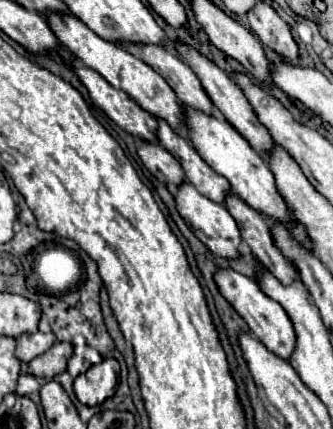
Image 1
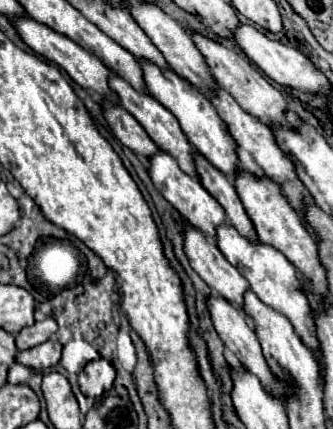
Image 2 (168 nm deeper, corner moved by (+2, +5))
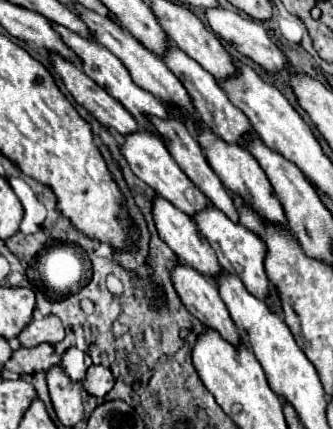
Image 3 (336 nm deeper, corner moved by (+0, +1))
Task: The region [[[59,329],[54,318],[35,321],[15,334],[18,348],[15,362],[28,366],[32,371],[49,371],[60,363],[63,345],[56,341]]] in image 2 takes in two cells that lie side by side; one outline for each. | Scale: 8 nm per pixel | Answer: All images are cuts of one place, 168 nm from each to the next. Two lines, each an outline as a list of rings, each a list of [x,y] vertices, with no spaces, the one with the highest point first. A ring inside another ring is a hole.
[[[49,317],[42,321],[35,321],[30,326],[25,326],[25,328],[15,334],[15,343],[18,351],[34,348],[34,346],[38,346],[42,342],[55,338],[58,329],[59,325],[56,320]]]
[[[53,338],[34,348],[18,351],[15,362],[28,366],[32,371],[49,371],[60,363],[62,350],[63,345]]]

